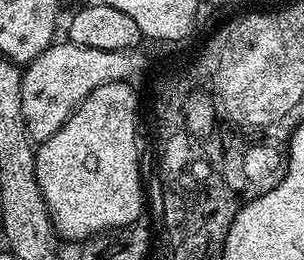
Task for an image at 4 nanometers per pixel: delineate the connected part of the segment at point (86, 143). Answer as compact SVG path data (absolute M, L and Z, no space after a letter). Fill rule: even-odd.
M131 82L107 83L98 85L94 93L90 93L76 106L76 112L50 137L46 142L36 147L36 172L38 173L38 185L42 189L42 197L48 206L48 212L52 218L52 226L56 228L57 236L61 240L77 239L83 241L91 239L93 235L99 235L101 231L111 231L113 227L130 227L137 222L136 219L146 208L146 187L140 184L140 147L136 144L136 91Z

